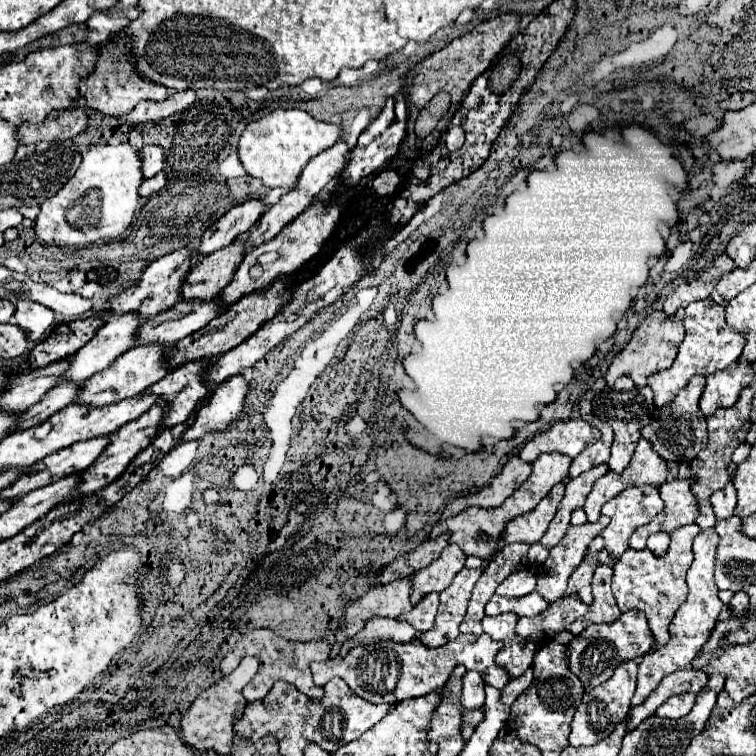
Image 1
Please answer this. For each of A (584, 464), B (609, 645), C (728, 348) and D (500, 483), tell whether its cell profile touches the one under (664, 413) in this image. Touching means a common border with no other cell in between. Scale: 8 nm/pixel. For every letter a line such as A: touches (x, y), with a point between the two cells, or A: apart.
A: apart
B: apart
C: touches (681, 390)
D: apart

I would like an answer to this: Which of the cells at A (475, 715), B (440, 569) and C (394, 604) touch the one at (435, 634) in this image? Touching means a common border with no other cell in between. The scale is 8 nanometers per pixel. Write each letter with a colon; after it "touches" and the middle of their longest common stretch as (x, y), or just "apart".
A: apart
B: touches (451, 580)
C: apart

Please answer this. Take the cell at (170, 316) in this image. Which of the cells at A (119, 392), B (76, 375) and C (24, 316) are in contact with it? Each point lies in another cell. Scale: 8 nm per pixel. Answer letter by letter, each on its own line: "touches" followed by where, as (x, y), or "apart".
A: touches (152, 343)
B: touches (135, 332)
C: apart

